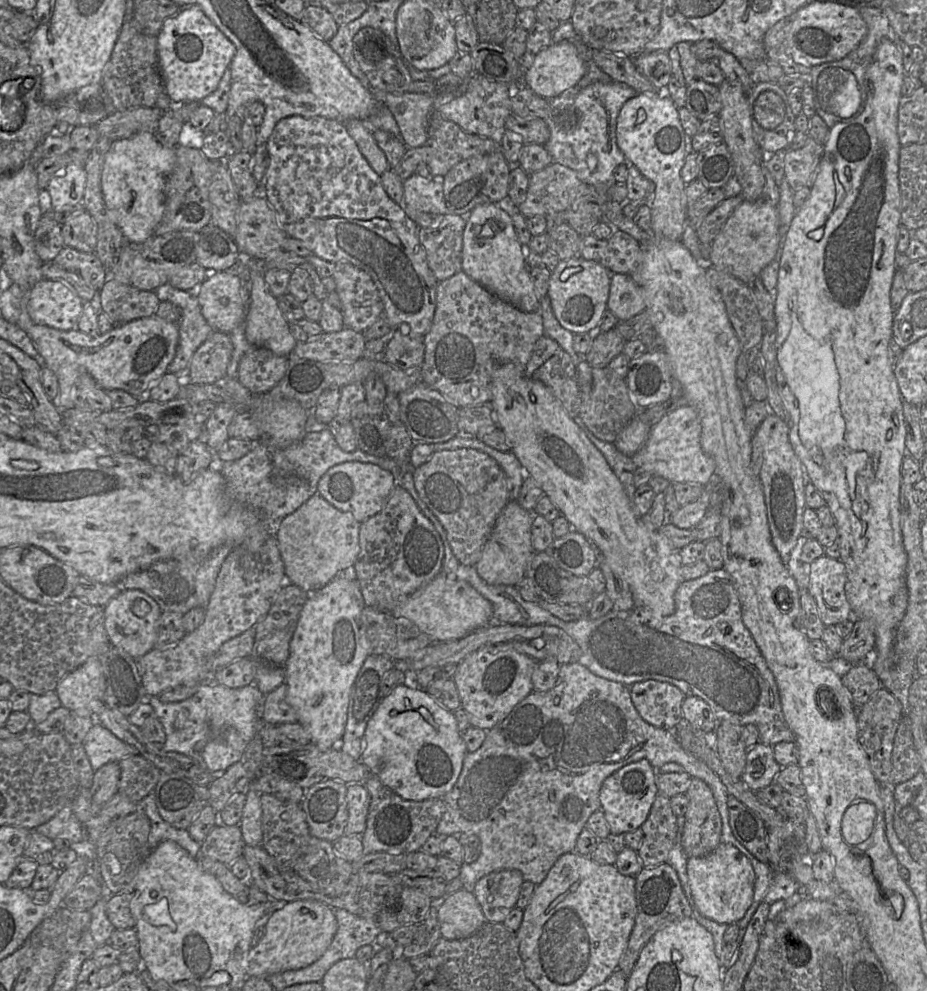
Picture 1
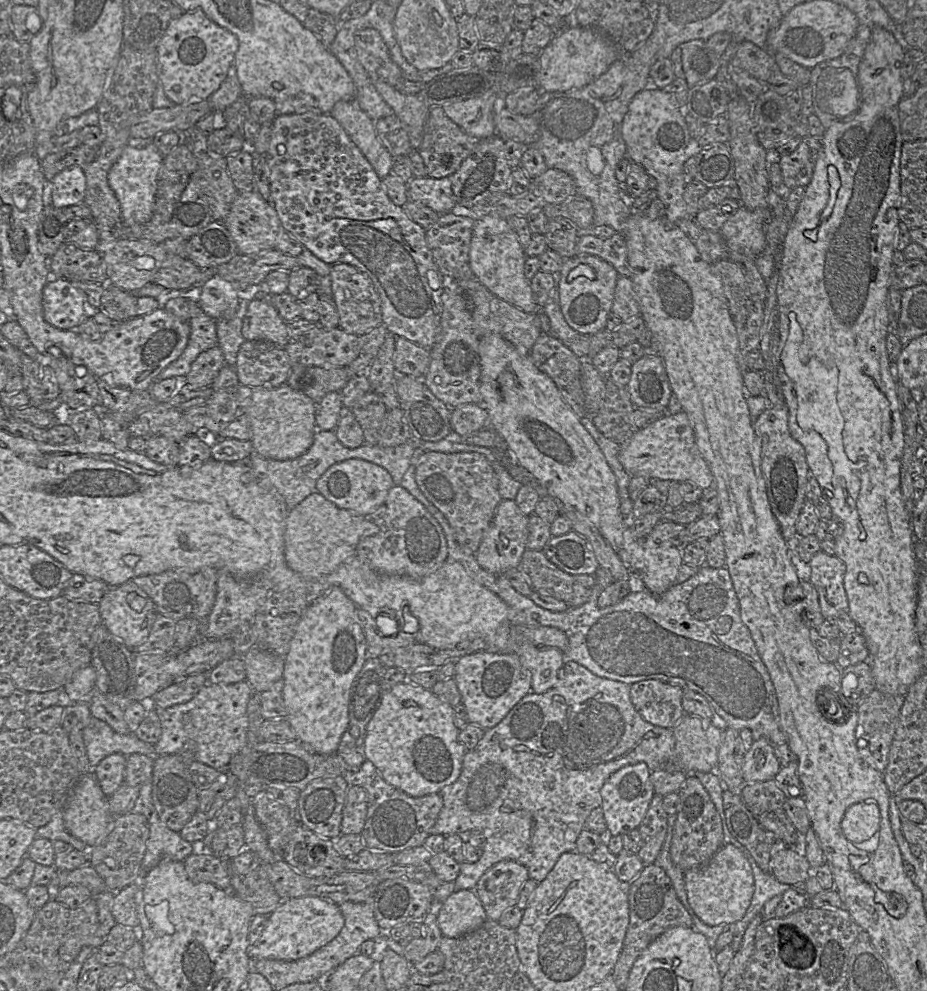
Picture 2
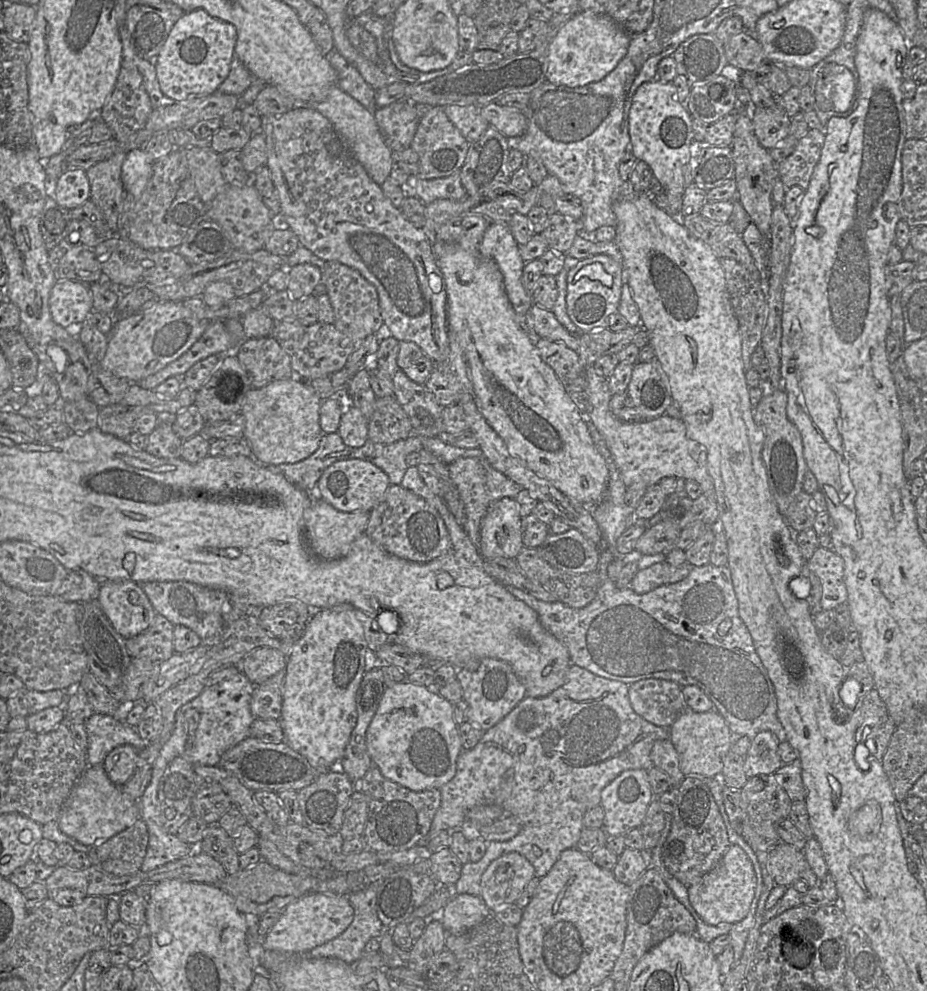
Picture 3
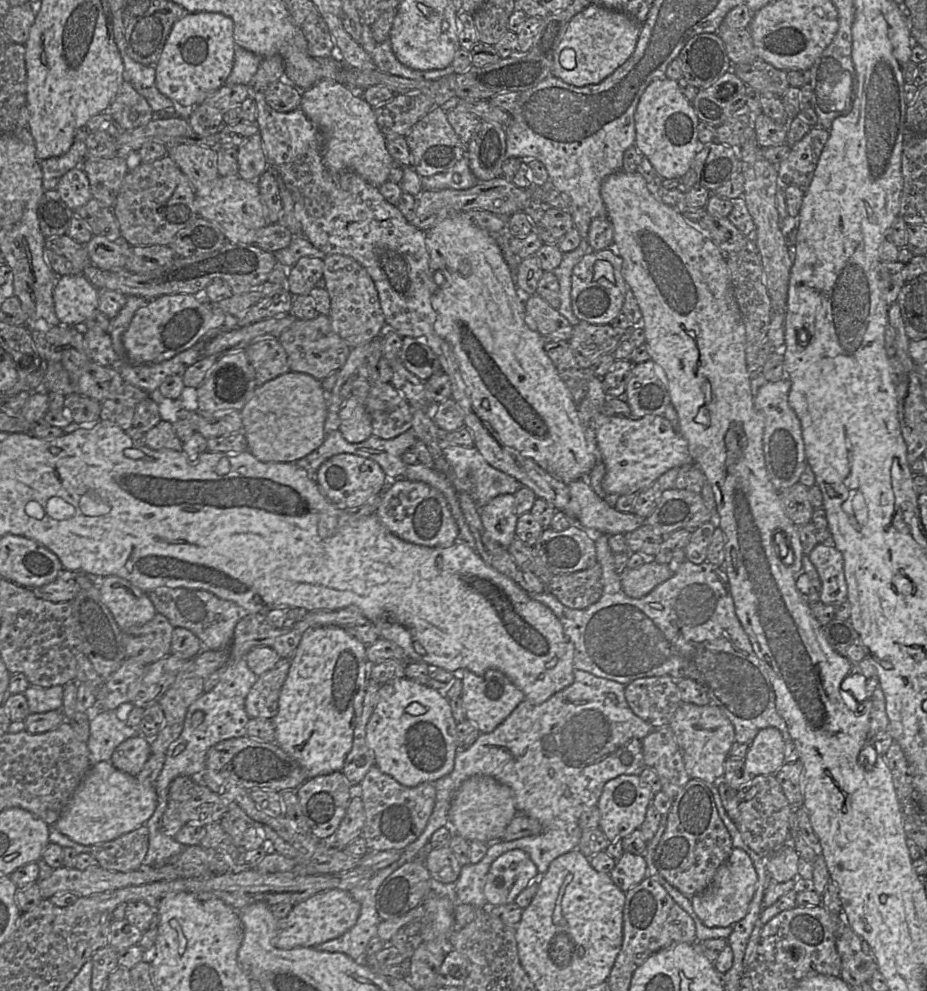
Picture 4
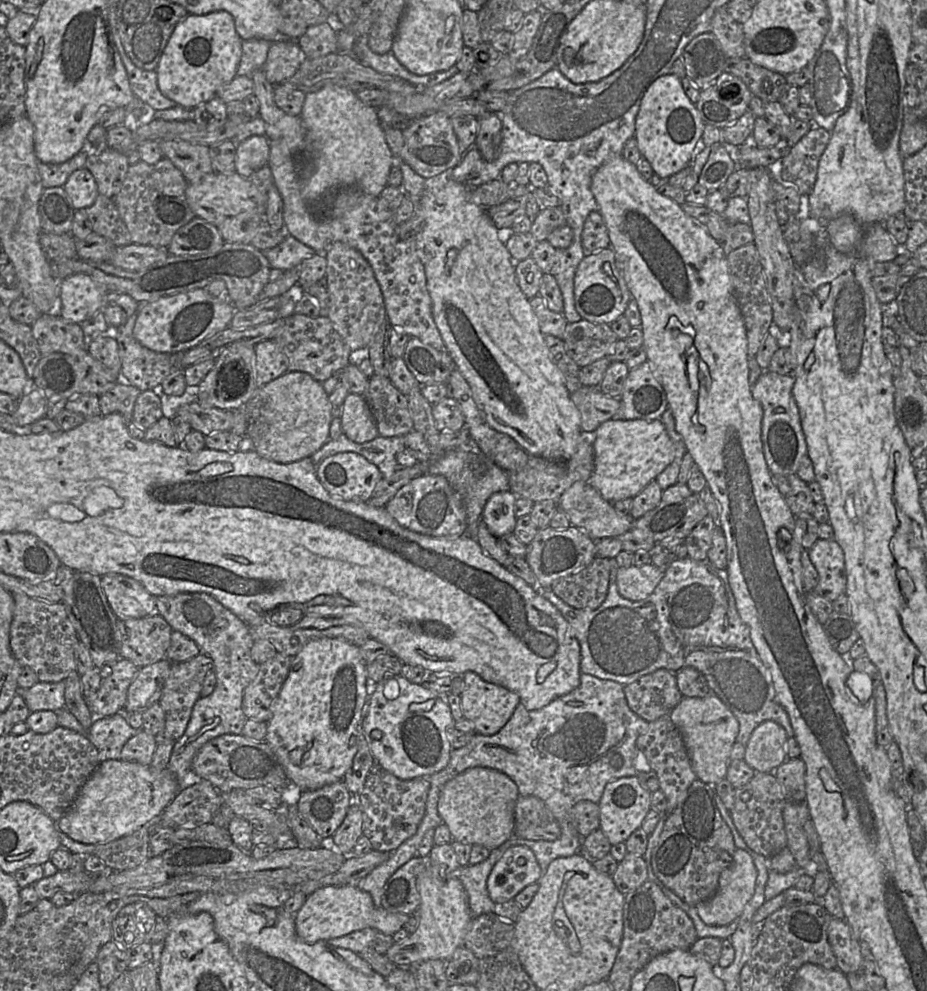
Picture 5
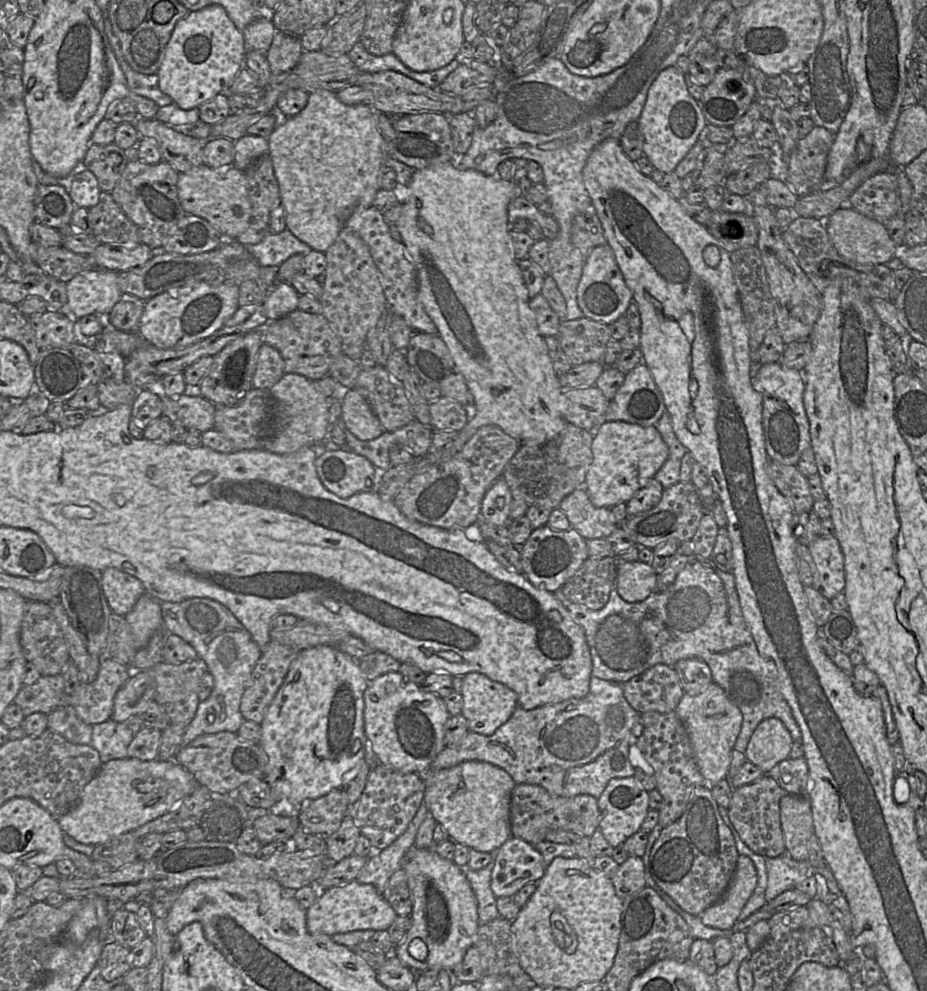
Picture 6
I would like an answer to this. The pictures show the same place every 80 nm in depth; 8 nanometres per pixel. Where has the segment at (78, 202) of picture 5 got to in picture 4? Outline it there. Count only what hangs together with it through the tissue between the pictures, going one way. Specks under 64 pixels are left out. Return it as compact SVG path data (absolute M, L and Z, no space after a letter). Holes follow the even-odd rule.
M82 166L67 171L60 178L55 190L71 210L85 205L92 199L90 183Z

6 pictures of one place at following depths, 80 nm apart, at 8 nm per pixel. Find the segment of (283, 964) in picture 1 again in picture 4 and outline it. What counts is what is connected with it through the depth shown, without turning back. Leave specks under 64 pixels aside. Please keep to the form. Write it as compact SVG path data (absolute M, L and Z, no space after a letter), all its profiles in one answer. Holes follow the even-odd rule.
M329 889L314 894L306 900L293 905L289 914L278 920L277 934L272 940L273 946L279 949L296 947L314 947L335 939L355 925L361 906L349 891Z

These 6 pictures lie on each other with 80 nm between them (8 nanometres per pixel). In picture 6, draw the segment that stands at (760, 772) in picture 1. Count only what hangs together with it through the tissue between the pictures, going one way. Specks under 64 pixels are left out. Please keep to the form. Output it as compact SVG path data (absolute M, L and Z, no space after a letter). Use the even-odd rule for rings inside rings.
M776 717L767 718L753 732L745 757L764 773L771 773L781 761L789 758L792 743L783 722Z

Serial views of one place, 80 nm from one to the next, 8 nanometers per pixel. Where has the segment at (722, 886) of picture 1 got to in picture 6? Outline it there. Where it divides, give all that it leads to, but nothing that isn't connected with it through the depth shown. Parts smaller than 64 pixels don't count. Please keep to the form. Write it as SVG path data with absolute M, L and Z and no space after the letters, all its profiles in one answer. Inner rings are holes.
M740 854L732 879L723 896L703 913L698 915L701 922L709 927L730 930L752 896L757 885L757 871L753 861Z

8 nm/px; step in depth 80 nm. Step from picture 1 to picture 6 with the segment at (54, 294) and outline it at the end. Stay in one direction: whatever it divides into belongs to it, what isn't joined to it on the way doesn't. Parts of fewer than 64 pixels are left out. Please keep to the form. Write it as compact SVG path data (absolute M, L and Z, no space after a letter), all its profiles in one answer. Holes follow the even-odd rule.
M103 268L86 270L66 282L67 303L58 311L79 319L89 314L110 313L122 292L117 285L117 273Z

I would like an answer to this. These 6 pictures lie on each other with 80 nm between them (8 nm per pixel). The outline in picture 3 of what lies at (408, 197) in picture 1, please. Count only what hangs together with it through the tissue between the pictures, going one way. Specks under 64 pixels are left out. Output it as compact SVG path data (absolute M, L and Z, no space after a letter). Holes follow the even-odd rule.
M460 171L443 178L425 179L410 176L407 188L425 205L437 199L459 201L467 197L461 183Z

